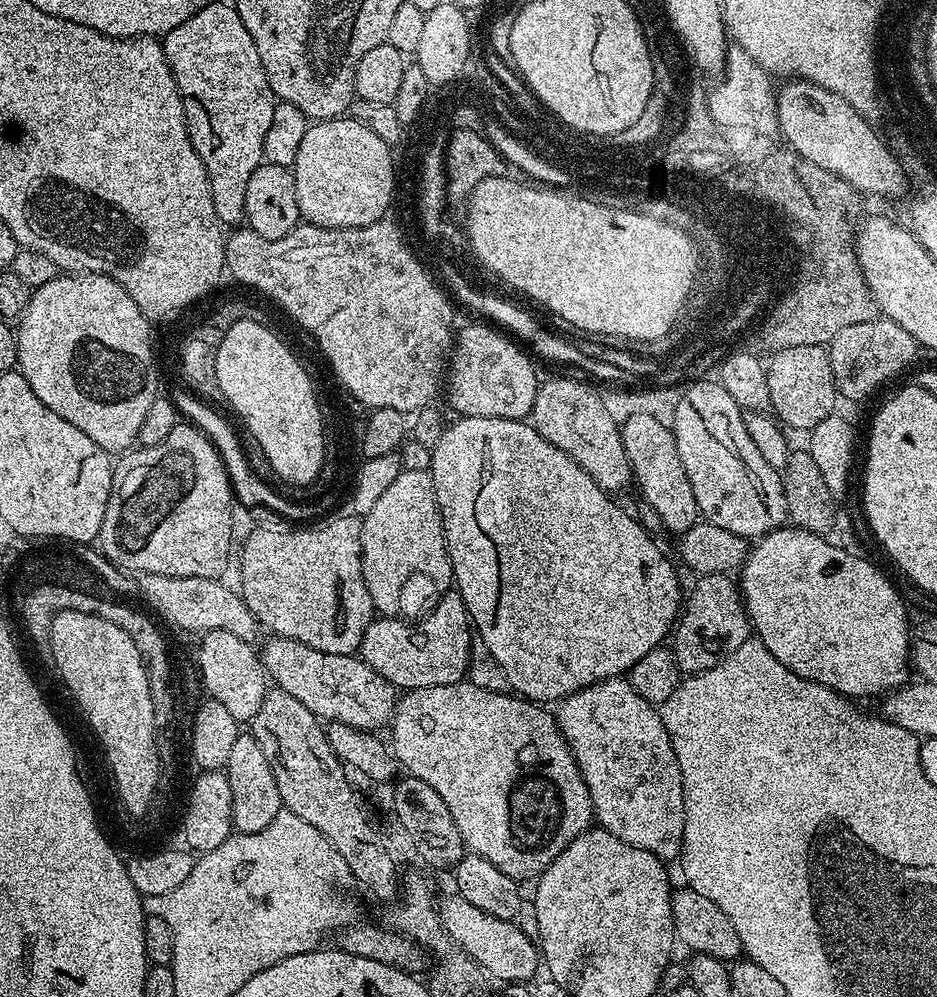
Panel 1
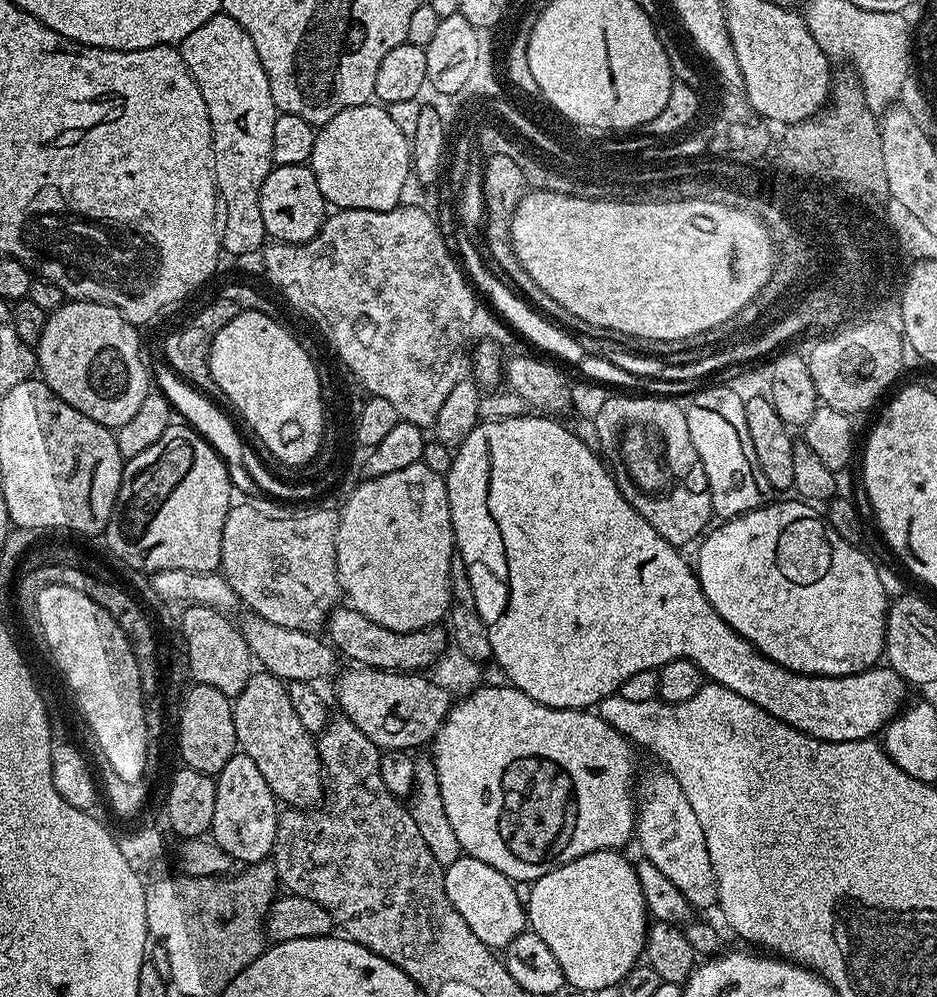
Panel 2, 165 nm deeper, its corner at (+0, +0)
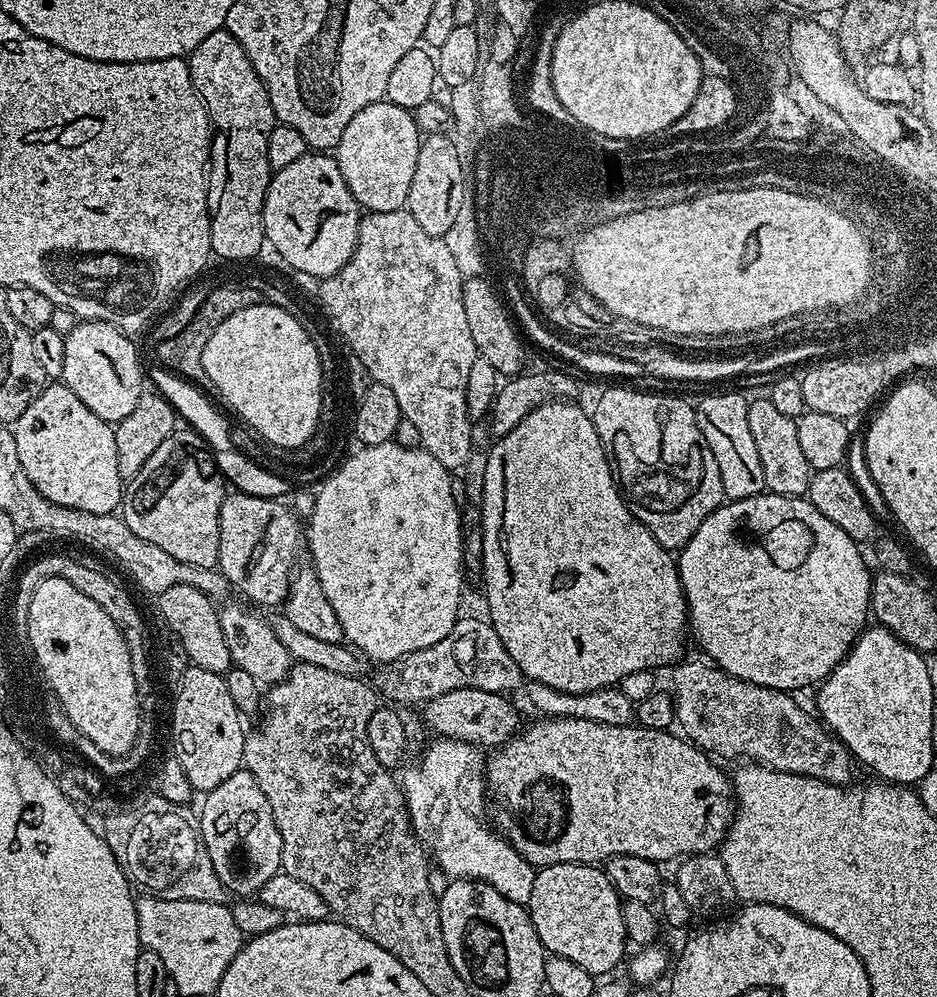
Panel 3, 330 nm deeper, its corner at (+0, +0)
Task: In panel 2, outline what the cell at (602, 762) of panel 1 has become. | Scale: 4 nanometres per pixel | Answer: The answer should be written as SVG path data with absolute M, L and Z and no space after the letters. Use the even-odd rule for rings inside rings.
M666 770L648 772L644 781L638 784L638 799L636 802L635 843L640 843L643 859L648 860L686 898L693 909L717 907L718 886L714 866L710 866L710 850L706 850L706 834L702 834L702 826L698 817L690 807L686 794L682 794L682 786Z

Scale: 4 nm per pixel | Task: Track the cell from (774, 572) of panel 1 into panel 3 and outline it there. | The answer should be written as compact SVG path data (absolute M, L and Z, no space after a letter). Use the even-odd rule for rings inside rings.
M761 494L754 498L728 500L721 504L718 510L714 510L714 514L710 514L710 518L706 518L706 522L702 522L702 526L698 526L694 538L690 538L690 542L678 552L680 581L684 587L684 596L688 600L690 628L694 633L694 640L704 647L703 655L723 672L779 692L792 694L797 691L795 688L819 685L842 663L855 644L856 637L864 631L864 619L869 619L870 616L873 573L868 572L868 564L864 561L860 548L861 545L852 540L846 530L838 530L838 526L834 526L834 522L830 522L826 514L818 514L816 507L806 498Z

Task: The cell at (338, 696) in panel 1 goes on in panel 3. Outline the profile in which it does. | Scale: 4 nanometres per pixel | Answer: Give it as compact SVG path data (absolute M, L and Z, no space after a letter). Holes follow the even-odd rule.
M450 690L450 694L438 694L438 698L423 705L424 720L440 738L464 740L484 750L495 750L517 732L521 731L520 716L507 695L490 690ZM488 748L488 749L487 749Z

